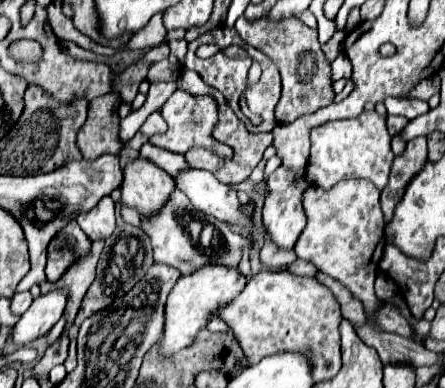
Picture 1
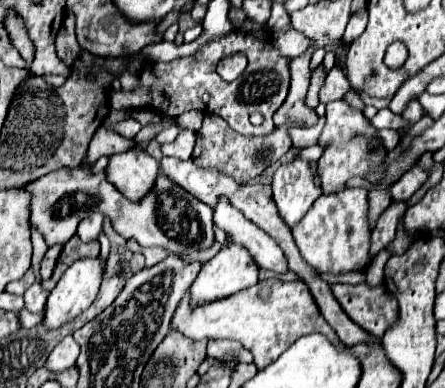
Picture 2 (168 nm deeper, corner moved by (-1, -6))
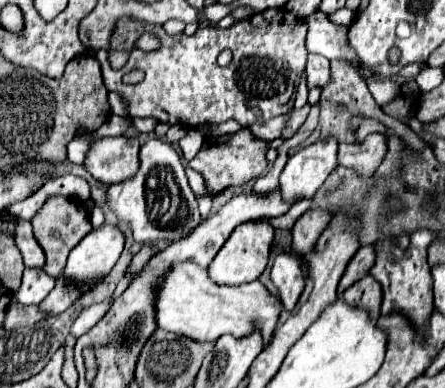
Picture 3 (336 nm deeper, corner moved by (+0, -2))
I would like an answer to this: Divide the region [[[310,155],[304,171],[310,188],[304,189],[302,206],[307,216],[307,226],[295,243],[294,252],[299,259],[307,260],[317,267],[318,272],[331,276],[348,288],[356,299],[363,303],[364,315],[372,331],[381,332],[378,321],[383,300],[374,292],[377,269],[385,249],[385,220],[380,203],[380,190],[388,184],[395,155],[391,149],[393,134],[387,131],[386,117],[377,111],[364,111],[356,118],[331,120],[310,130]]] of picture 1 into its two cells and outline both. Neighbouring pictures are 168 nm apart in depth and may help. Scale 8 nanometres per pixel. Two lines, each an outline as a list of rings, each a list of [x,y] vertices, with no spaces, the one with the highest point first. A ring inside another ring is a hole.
[[[364,111],[356,118],[331,120],[310,130],[310,155],[304,171],[306,182],[323,190],[345,179],[364,179],[378,190],[388,184],[395,155],[391,149],[393,134],[387,131],[386,117],[377,111]]]
[[[345,179],[329,190],[317,186],[304,189],[302,206],[307,216],[307,226],[295,243],[294,252],[299,259],[307,260],[318,272],[331,276],[348,288],[363,303],[364,315],[372,331],[381,332],[378,321],[383,300],[374,292],[377,269],[385,249],[385,220],[380,203],[380,191],[370,181]]]

